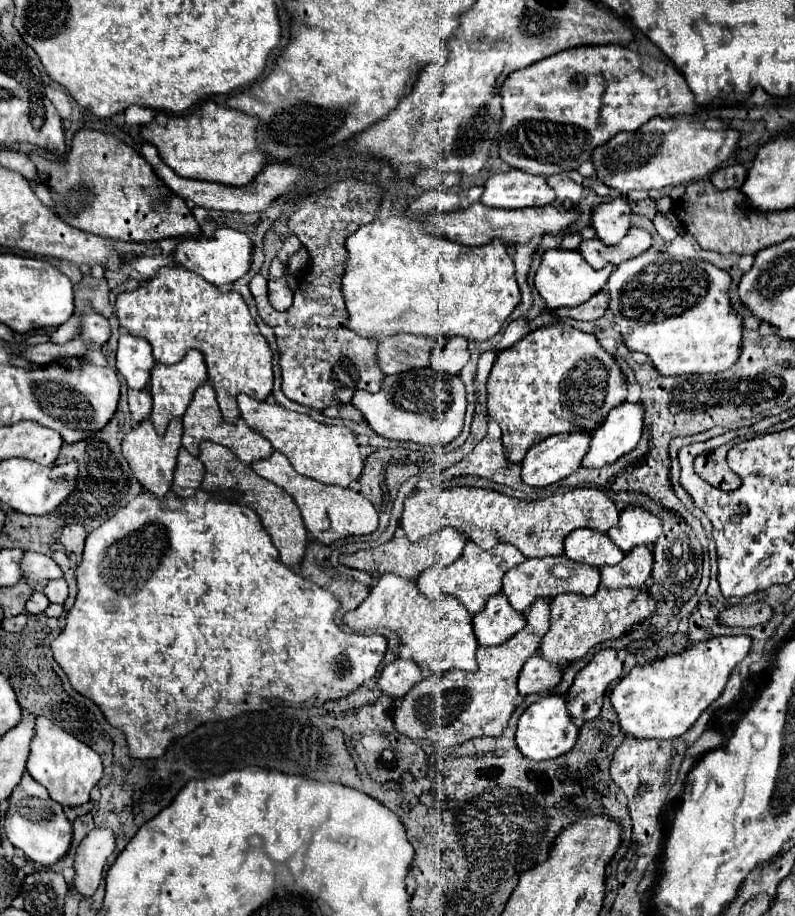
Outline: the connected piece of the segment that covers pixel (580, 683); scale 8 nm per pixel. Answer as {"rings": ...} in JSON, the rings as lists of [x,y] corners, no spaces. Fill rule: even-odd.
{"rings":[[[604,648],[576,674],[576,680],[566,694],[568,712],[578,720],[592,720],[600,714],[602,698],[608,684],[622,676],[622,662],[614,648]]]}

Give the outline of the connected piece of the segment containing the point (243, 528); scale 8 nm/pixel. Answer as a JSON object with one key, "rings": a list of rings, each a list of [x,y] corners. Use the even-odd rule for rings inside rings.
{"rings":[[[144,490],[120,512],[116,512],[102,526],[98,526],[86,536],[84,558],[76,570],[76,578],[76,602],[66,616],[66,628],[50,646],[56,662],[68,674],[74,690],[96,702],[98,708],[104,712],[106,720],[112,726],[124,730],[132,758],[158,758],[164,754],[170,740],[192,732],[196,726],[204,722],[230,720],[232,716],[238,716],[242,712],[268,710],[270,698],[288,706],[303,708],[322,704],[326,700],[342,698],[376,674],[378,664],[382,662],[388,646],[388,640],[382,634],[344,632],[334,622],[334,614],[340,610],[340,600],[332,592],[306,580],[300,574],[294,574],[290,566],[282,564],[278,550],[270,540],[270,534],[262,528],[262,522],[252,508],[240,506],[228,498],[220,498],[214,492],[208,494],[204,490],[198,490],[188,500],[182,500],[176,494],[172,494],[172,490],[164,498],[156,498],[154,494],[148,494]]]}

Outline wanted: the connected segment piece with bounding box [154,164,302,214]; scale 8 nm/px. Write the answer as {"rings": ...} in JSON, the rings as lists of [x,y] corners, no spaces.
{"rings":[[[166,164],[154,166],[156,176],[172,190],[176,192],[184,202],[192,202],[194,206],[200,208],[208,208],[208,210],[226,210],[226,212],[262,212],[266,210],[276,198],[280,198],[282,194],[286,194],[302,176],[302,170],[290,164],[268,164],[264,168],[264,172],[260,172],[256,176],[256,180],[252,180],[250,186],[244,188],[232,188],[232,186],[224,186],[224,184],[210,184],[210,182],[202,182],[202,180],[188,180],[178,176],[176,172],[172,172]]]}

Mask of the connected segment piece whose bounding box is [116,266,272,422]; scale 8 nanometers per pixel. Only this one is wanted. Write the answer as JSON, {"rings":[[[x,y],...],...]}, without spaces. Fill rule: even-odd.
{"rings":[[[164,266],[154,278],[140,282],[136,290],[120,292],[116,308],[120,326],[134,336],[146,338],[158,362],[180,362],[190,348],[204,354],[208,382],[216,390],[226,422],[238,418],[236,396],[240,392],[256,400],[266,400],[272,392],[272,348],[260,334],[246,302],[234,290],[222,292],[182,266]]]}

